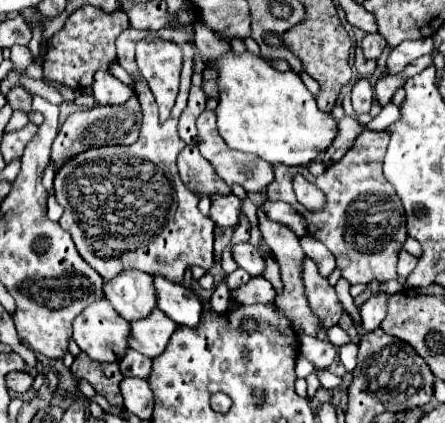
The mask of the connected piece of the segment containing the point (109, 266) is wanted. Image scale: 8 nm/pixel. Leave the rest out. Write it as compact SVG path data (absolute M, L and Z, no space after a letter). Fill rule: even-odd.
M128 29L116 39L118 59L134 79L140 77L134 71L134 47L146 35L160 35L172 39L186 53L182 67L180 93L170 119L160 123L154 95L144 81L136 81L136 95L144 105L144 127L134 145L108 145L94 147L68 159L56 173L54 197L64 207L62 229L66 229L80 253L80 257L96 269L106 281L124 269L138 269L150 275L164 275L174 283L182 283L186 267L200 265L210 269L214 263L214 223L198 209L198 195L184 187L176 159L186 143L178 135L178 119L186 107L190 77L192 77L192 51L184 43L192 37L180 31L138 31ZM142 159L142 161L134 161Z

